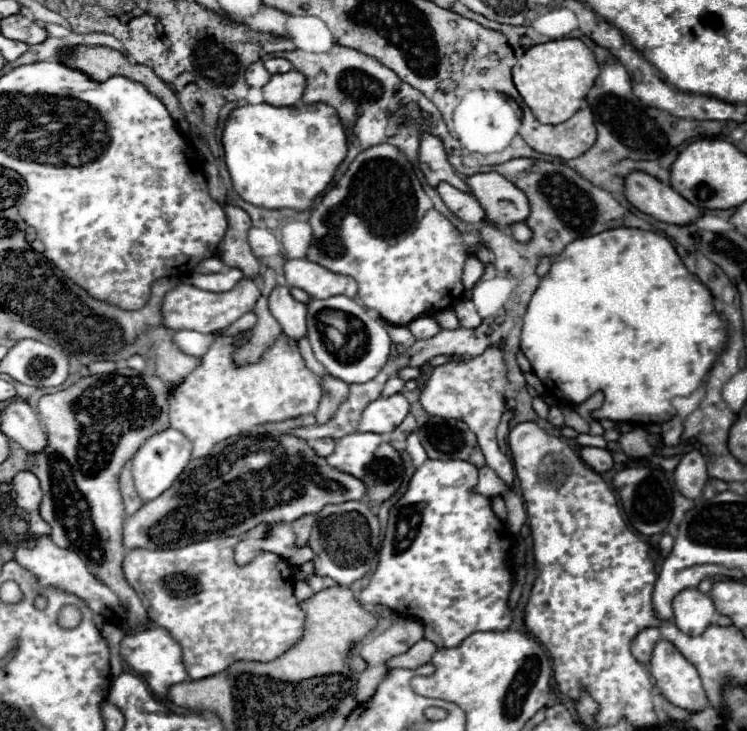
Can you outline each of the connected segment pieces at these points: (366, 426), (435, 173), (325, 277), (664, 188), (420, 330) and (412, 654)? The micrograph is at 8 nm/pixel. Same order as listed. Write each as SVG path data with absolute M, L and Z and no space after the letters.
M393 394L387 398L377 398L367 404L359 420L359 432L377 432L389 434L393 432L409 414L409 402L403 394Z
M421 134L419 138L419 168L425 174L425 180L429 186L437 186L439 182L449 182L451 186L459 190L467 190L461 176L453 170L453 166L447 160L443 142L433 134Z
M285 260L285 280L289 286L303 288L313 298L329 298L329 296L349 296L357 294L357 282L351 276L335 274L311 260Z
M635 170L625 176L625 196L637 210L667 224L689 224L699 216L697 206L647 172Z
M419 316L417 320L413 320L409 324L409 330L417 338L433 338L433 336L437 336L441 332L441 326L433 316Z
M421 640L411 650L407 650L405 654L391 658L387 662L387 666L389 668L417 668L417 666L423 666L423 664L431 662L431 658L433 658L435 652L437 652L437 648L435 648L433 642Z

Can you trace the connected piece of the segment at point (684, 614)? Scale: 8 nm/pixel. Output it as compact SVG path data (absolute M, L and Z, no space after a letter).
M687 588L673 598L673 614L675 622L679 620L677 626L681 632L697 636L713 622L715 606L709 594L703 594L697 588Z

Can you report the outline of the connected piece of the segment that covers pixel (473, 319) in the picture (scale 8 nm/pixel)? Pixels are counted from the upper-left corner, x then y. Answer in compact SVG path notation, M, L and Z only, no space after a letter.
M471 300L459 302L455 306L455 314L457 314L457 318L459 318L459 322L461 322L463 328L477 328L481 324L481 316L477 314L477 310L475 310L475 306L473 306Z

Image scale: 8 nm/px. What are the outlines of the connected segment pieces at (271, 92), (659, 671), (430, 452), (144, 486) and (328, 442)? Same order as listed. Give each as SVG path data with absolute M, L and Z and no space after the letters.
M289 70L285 74L275 74L263 86L265 102L271 106L293 106L301 100L305 90L305 76L297 70Z
M659 640L655 644L649 672L657 680L657 686L663 690L663 696L675 706L691 712L705 708L707 696L697 670L681 656L681 652L677 652L671 642Z
M431 418L423 428L421 428L421 442L427 450L427 456L433 460L465 460L465 462L475 462L475 454L479 454L477 438L471 432L471 428L465 422L459 420L445 420L445 418Z
M175 428L161 430L145 440L145 444L133 456L133 475L136 491L143 502L155 499L163 494L169 484L169 472L173 472L173 480L185 470L191 460L191 442Z
M323 438L323 440L317 440L315 442L315 452L319 454L319 456L331 456L333 452L335 452L335 440L333 438Z

